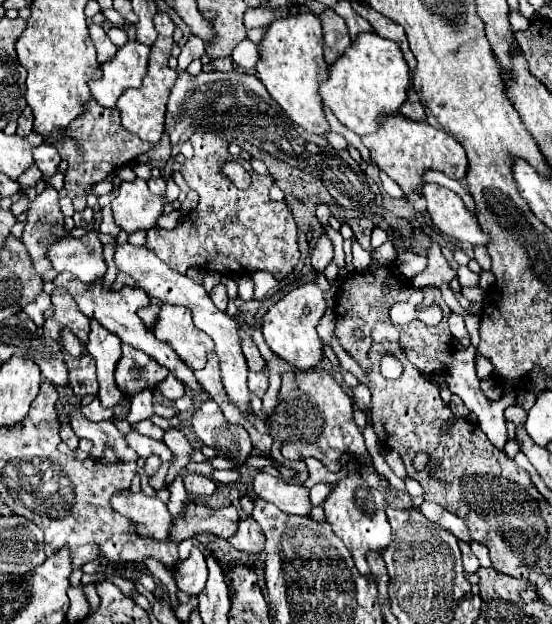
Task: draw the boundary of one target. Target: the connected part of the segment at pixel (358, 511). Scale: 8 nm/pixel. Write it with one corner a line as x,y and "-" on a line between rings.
352,471
334,485
332,493
326,497
322,507
326,513
326,521
332,525
334,535
340,537
346,549
352,553
356,569
362,575
368,575
370,567
366,563
366,555
370,551
382,553
390,543
390,523
384,511
384,495
378,489
368,487
368,483
364,483
360,473

